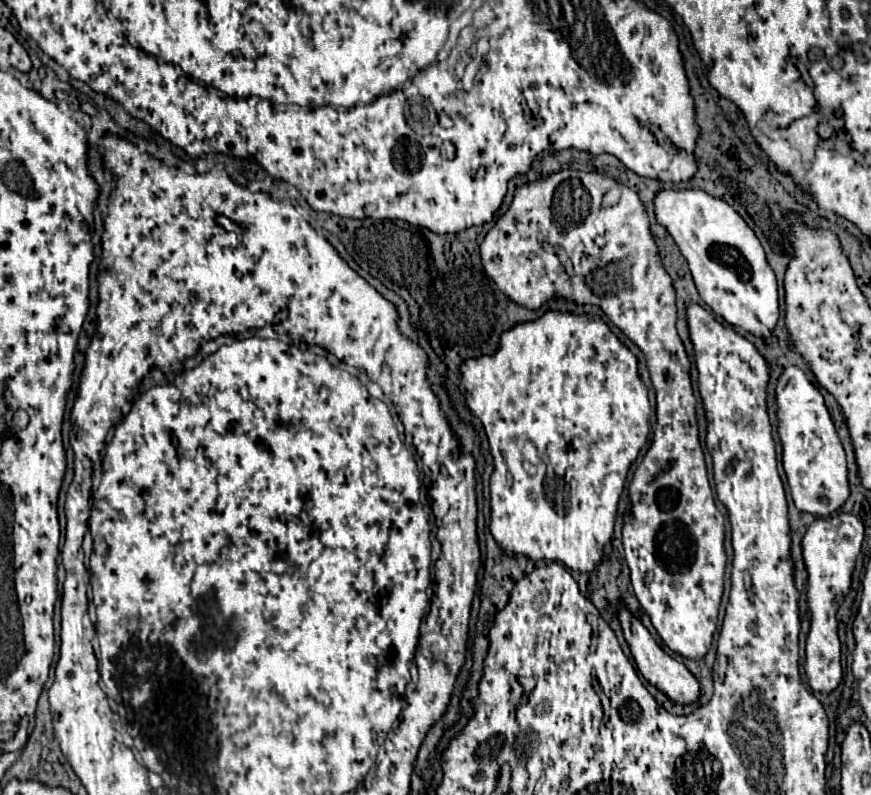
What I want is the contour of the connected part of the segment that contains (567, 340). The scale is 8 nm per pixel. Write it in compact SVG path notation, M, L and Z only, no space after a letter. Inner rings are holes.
M547 310L541 318L531 320L527 324L515 324L511 330L503 332L499 336L499 348L493 354L483 354L479 358L467 358L459 366L459 390L465 392L465 402L471 414L475 414L489 438L495 470L491 474L491 524L489 532L499 544L499 548L513 556L521 554L533 562L537 560L557 560L563 562L569 570L579 574L591 574L597 570L597 566L605 558L605 548L613 540L613 528L615 528L615 516L619 508L619 498L623 494L623 486L627 480L627 472L635 458L639 456L641 448L647 442L647 434L651 430L649 416L651 416L651 404L647 386L643 384L639 370L637 370L637 358L629 352L629 348L609 330L609 326L593 316L593 314L575 314L575 312L561 312L561 310ZM521 458L529 458L529 462L537 462L539 470L535 476L529 476L527 470L521 466ZM507 472L513 476L511 488L507 486Z

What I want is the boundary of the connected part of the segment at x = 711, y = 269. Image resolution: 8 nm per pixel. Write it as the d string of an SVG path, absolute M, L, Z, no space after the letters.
M663 190L655 198L655 216L663 224L685 256L693 280L697 284L701 300L725 322L749 330L755 336L769 338L779 318L779 292L775 272L767 264L763 246L749 224L721 198L715 198L703 190Z

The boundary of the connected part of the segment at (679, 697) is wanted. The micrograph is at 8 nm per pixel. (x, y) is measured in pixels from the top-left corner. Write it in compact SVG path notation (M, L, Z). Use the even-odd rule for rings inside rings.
M621 608L619 610L619 620L621 620L621 628L623 628L623 636L629 644L629 650L635 658L635 664L639 668L639 672L643 674L643 678L655 686L659 692L663 692L671 702L683 706L683 704L693 704L699 700L701 696L701 688L699 688L699 682L695 680L695 676L685 668L683 662L677 662L673 660L669 654L665 654L661 650L661 646L653 640L653 636L649 634L649 630L633 616L629 614L627 608Z

